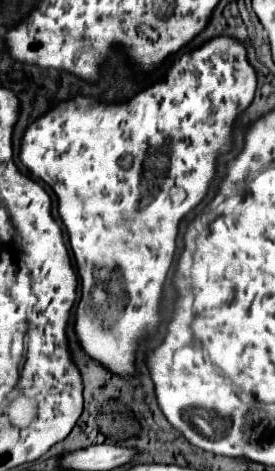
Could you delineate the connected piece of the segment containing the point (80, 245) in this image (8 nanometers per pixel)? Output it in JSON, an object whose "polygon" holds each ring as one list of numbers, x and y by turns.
{"polygon":[[213,38,207,44,203,44,199,50,195,50,191,54,185,54,179,60,175,60,173,66,169,68,167,76,161,82,155,82,155,84,143,88,129,102,113,104,113,102,101,102,101,100,89,100,89,98,77,96,75,100,69,100,67,104,59,104,59,108,51,108,47,114,43,114,39,120,35,120,25,130,19,158,33,174,41,176,53,188,53,192,57,196,57,202,59,202,59,216,61,216,63,224,67,226,69,242,73,244,77,270,79,270,79,274,83,276,83,282,85,282,85,290,83,290,85,294,83,294,79,306,77,306,75,334,77,334,83,350,87,352,87,356,95,358,99,364,103,364,103,368,107,368,107,370,111,370,115,374,133,374,135,372,137,342,143,340,147,334,153,334,164,323,159,308,161,288,163,288,163,282,167,278,167,270,169,270,171,260,173,260,177,226,179,226,181,218,195,204,199,204,205,198,209,182,211,182,211,178,215,174,215,160,217,160,219,154,225,154,227,150,231,150,233,122,251,104,251,100,255,96,255,88,257,88,257,76,255,76,253,66,247,62,247,54,245,54,243,44,233,40,233,38]]}

